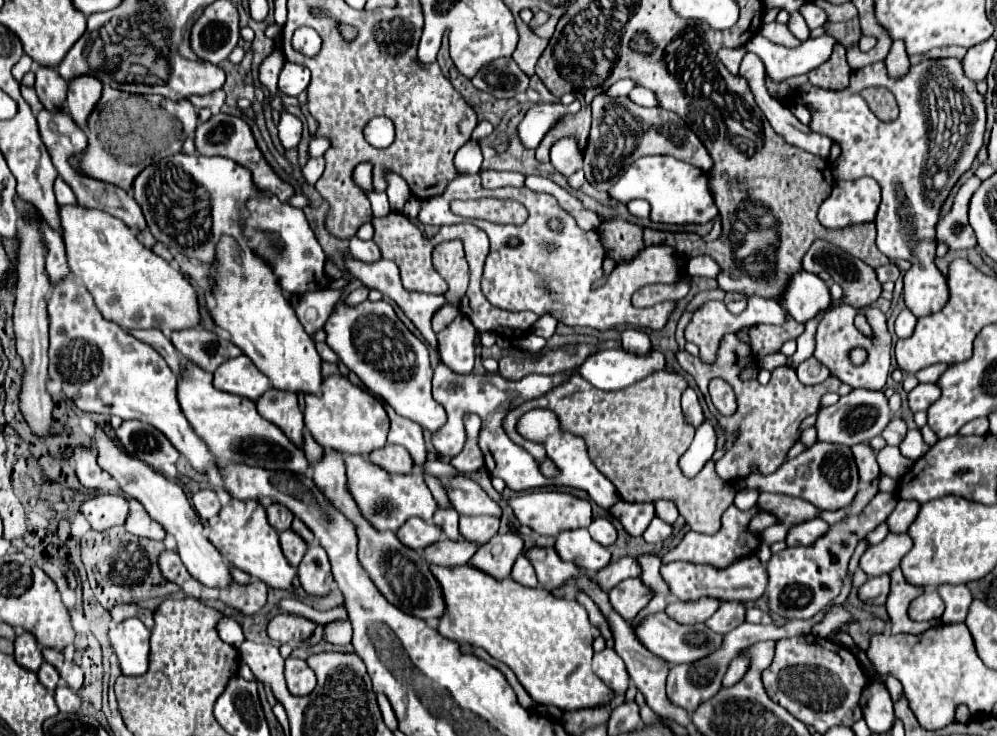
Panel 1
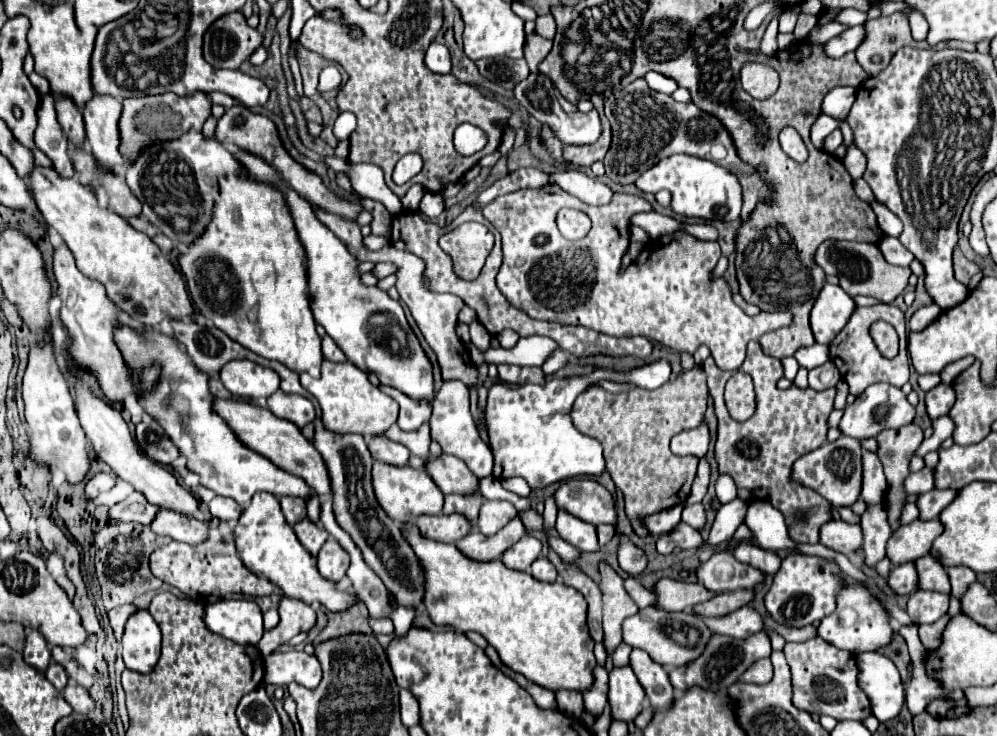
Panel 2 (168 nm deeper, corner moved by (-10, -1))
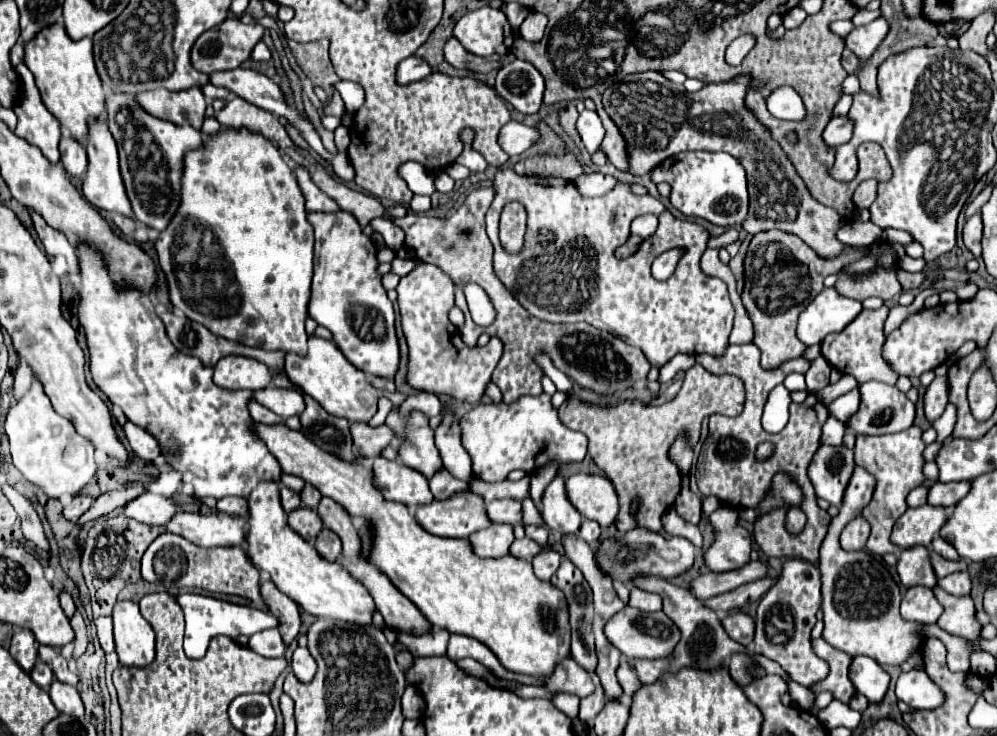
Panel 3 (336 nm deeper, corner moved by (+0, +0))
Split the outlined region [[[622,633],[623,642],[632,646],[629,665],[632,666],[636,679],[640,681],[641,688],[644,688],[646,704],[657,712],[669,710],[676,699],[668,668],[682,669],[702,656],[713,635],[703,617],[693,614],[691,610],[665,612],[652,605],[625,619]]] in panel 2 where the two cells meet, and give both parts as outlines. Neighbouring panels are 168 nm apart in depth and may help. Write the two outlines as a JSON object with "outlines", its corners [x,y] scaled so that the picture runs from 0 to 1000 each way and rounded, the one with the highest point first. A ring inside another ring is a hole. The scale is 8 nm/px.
{"outlines":[[[[652,822],[631,837],[624,848],[625,872],[648,885],[654,897],[669,908],[686,908],[704,891],[714,857],[707,848],[705,838],[695,834],[693,829],[667,832]]],[[[634,879],[631,894],[631,904],[649,946],[648,957],[659,967],[671,965],[678,942],[671,923],[670,908],[654,897],[643,880]]]]}

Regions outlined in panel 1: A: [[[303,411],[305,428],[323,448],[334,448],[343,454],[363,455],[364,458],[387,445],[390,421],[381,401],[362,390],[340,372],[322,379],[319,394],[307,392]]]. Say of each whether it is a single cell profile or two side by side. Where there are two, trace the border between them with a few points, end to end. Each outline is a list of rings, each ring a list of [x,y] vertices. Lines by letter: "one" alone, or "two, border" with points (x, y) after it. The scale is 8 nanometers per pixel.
A: one

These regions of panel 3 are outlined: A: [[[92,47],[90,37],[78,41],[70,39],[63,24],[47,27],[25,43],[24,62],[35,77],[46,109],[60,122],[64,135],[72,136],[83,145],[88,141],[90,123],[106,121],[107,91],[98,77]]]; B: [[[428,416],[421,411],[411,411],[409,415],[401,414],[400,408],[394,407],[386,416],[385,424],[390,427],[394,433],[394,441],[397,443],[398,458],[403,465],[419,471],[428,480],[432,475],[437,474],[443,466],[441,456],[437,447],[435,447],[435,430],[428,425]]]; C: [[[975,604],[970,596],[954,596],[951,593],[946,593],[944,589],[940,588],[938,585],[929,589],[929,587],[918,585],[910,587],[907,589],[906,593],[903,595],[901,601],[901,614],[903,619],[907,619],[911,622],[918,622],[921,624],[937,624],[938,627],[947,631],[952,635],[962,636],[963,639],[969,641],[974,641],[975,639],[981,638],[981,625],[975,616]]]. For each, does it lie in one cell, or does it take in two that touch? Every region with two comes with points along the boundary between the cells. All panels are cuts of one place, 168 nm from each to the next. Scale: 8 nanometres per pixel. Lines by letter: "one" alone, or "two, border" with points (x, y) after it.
A: one
B: one
C: two, border (933, 589), (933, 594), (943, 608), (937, 623)

